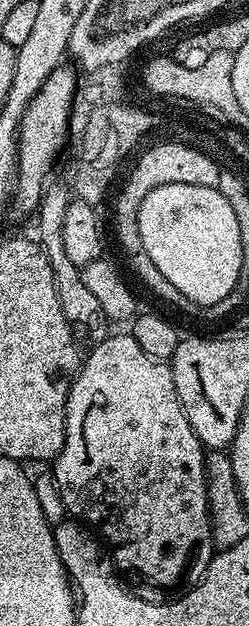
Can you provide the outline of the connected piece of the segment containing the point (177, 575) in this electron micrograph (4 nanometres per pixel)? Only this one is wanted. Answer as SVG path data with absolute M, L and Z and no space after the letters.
M111 332L85 354L70 382L66 438L60 455L52 462L52 472L67 514L85 523L105 542L121 572L135 573L154 589L176 588L189 561L194 575L206 572L216 546L210 530L205 458L202 440L184 415L167 362L140 351L140 343L129 332Z

